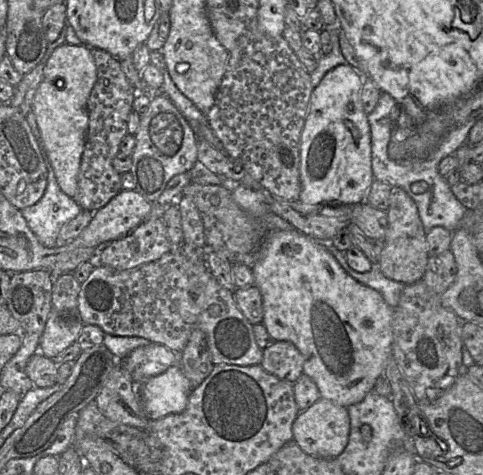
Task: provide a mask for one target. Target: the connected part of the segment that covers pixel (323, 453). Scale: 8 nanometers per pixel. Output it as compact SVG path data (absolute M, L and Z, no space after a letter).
M320 398L300 412L292 426L293 441L307 454L323 459L335 459L346 448L350 433L348 408Z

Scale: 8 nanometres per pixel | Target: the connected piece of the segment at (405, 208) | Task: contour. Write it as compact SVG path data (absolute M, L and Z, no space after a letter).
M393 187L387 210L388 228L384 238L385 247L377 266L389 279L405 285L421 281L429 260L427 233L420 219L418 208L409 194L400 187Z

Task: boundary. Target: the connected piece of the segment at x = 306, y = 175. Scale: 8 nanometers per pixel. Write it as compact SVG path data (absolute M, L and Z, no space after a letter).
M348 63L341 64L327 72L312 91L300 139L299 201L304 204L355 205L366 200L375 178L372 171L371 130L360 98L364 76Z

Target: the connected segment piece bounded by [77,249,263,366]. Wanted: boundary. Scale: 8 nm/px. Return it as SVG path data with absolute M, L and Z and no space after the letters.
M173 249L156 261L128 270L97 264L81 284L77 317L85 325L100 327L106 334L143 337L176 353L183 351L192 331L199 329L205 335L214 365L260 365L263 357L263 349L257 345L254 337L253 325L240 311L234 293L218 283L206 263L194 263L180 249Z

